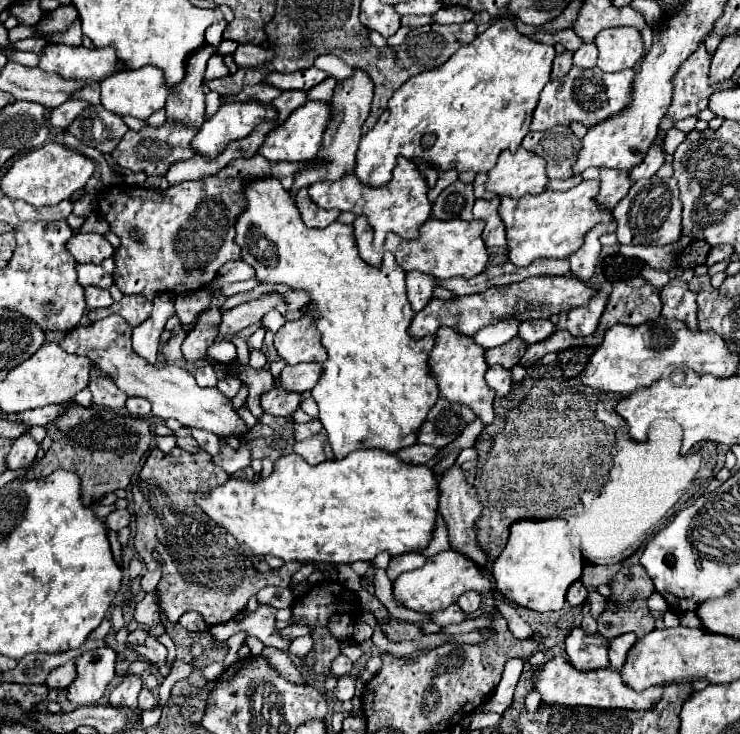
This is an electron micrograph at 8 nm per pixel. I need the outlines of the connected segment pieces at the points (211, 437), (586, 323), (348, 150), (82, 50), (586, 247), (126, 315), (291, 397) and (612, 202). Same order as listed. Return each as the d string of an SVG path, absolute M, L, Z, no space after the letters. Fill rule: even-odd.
M190 428L190 431L192 437L198 442L201 449L209 453L211 456L215 456L219 453L220 447L217 435L196 428Z
M597 293L587 307L571 309L567 315L567 331L577 337L579 335L593 335L597 329L599 317L605 309L605 303L607 303L605 293Z
M357 67L353 69L353 75L349 79L337 81L335 87L335 95L331 99L333 105L333 119L323 135L323 145L319 149L317 159L323 161L331 161L325 163L321 167L309 167L305 171L301 171L299 175L295 175L295 183L291 187L291 195L295 197L295 193L305 187L305 185L313 185L317 181L335 181L339 177L343 177L345 173L351 173L355 167L355 153L359 147L359 139L361 139L361 125L365 123L367 115L369 115L369 107L373 101L373 81L369 79L369 75L365 75L365 71L357 71Z
M49 43L39 55L39 67L43 71L59 73L63 79L79 81L103 81L117 67L117 55L113 47L87 49L83 45L69 47L61 43Z
M611 217L609 223L601 223L601 225L597 225L597 227L593 227L593 231L589 231L589 235L585 235L583 247L569 257L573 275L579 275L581 281L587 281L587 279L593 275L595 265L597 265L597 257L599 257L599 251L601 251L599 237L601 237L603 233L615 231L615 229L617 229L617 223L615 223L615 219Z
M125 295L115 307L113 311L117 315L121 315L131 327L137 327L141 325L145 319L149 319L151 315L151 301L147 301L145 297L139 297L139 295Z
M271 389L261 397L261 407L265 413L269 415L279 415L279 417L287 417L291 415L295 409L299 409L301 403L301 395L299 393L289 393L283 389Z
M599 169L599 193L595 197L595 203L601 205L601 209L613 209L629 191L631 183L625 171L613 171L613 169Z

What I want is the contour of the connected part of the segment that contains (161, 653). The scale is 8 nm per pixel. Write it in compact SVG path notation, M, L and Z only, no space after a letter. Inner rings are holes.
M149 637L143 645L131 645L131 649L133 649L137 655L149 659L153 665L157 665L157 667L159 667L159 673L161 673L163 677L169 675L169 667L165 665L167 647L165 647L163 643L159 643L155 637Z

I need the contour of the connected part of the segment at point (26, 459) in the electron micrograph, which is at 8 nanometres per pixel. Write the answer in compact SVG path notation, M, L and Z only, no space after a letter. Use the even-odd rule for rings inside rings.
M19 437L19 439L15 439L9 455L5 457L7 469L15 471L15 469L21 469L21 467L29 465L35 459L37 449L39 447L37 447L37 443L31 437Z

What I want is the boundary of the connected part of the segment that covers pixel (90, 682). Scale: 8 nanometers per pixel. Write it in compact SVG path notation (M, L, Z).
M99 647L81 653L75 659L77 677L67 689L69 701L75 705L89 705L99 701L107 683L115 675L117 653L111 647Z

